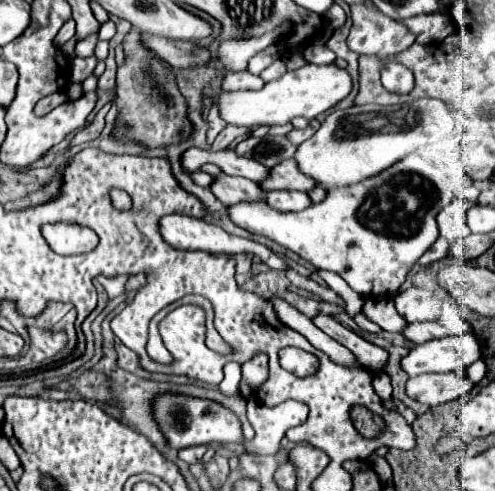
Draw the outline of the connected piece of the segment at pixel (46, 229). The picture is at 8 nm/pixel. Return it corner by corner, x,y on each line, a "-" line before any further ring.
65,224
43,226
43,236
49,242
49,246
63,256
91,252
99,242
97,234
92,229
83,226
65,226

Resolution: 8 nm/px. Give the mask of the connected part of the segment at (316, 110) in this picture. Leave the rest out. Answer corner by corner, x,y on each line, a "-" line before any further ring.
335,64
329,66
303,66
291,72
285,72
281,78
267,82
261,90
237,90
227,92
223,88
217,90
217,106
219,114
227,124
233,126
281,126
289,124
293,118
303,116
307,120
317,118
331,106
335,106
339,100
343,100
351,92
351,76
337,68

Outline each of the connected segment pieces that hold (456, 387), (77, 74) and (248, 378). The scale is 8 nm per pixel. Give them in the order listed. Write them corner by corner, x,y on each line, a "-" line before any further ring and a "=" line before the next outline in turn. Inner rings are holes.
465,372
421,374
407,380
407,396
427,406
439,406
443,402
457,400
471,388
473,382
465,376
=
95,56
91,58
75,58
73,64
71,64
71,80
85,80
93,74
93,68
97,66
97,60
=
259,352
241,366
242,378
239,388
244,396
252,396
256,388
259,388
269,378
269,364
267,362
269,362
267,354

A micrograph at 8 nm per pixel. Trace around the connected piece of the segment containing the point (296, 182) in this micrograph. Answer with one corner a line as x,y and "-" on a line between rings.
285,160
285,162
279,162
277,166
273,166
269,170
269,176
265,180
261,180
259,186
265,192
269,192
269,190
301,190
301,192
307,192
313,188
313,182
309,182
309,178
305,178
297,170
295,160

